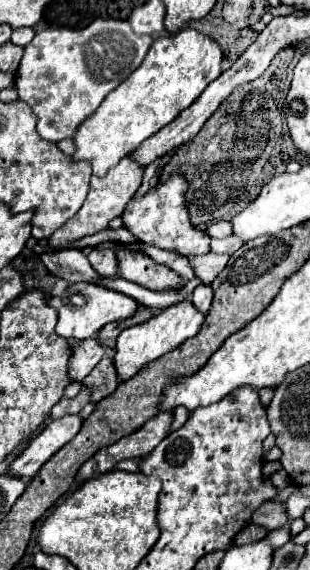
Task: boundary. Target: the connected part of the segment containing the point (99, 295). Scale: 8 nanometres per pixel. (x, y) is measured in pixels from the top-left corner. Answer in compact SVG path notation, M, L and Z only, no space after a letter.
M87 282L71 284L63 292L63 296L51 296L49 298L49 306L53 306L57 310L57 316L59 316L57 334L61 334L61 338L75 338L75 340L91 338L105 324L117 322L117 320L125 320L125 318L133 316L135 310L137 310L137 302L133 298L129 298L129 296L125 296L121 292L109 290L109 288L87 284Z

